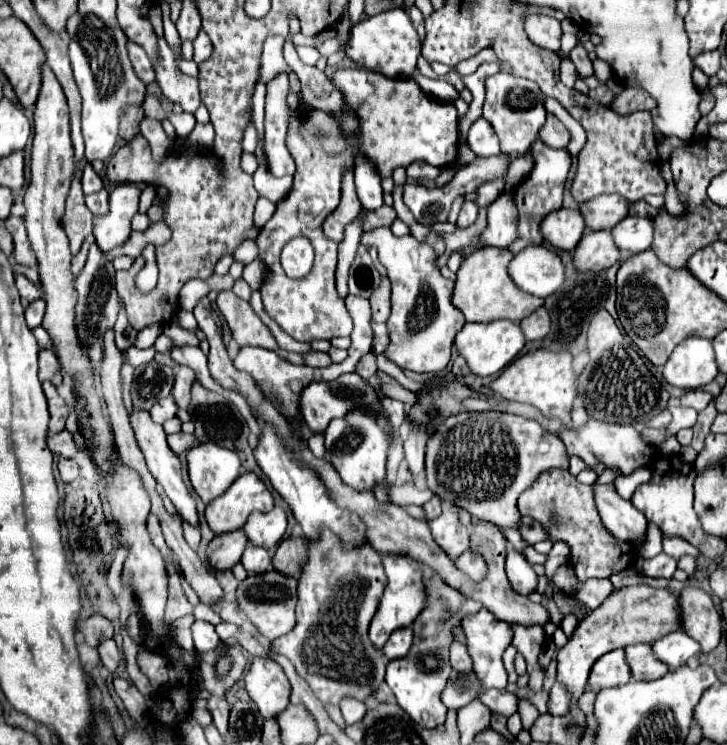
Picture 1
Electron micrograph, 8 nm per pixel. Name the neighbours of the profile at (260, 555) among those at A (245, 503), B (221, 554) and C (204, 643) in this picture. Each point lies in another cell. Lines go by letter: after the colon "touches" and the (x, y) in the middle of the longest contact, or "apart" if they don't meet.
A: apart
B: touches (243, 552)
C: apart

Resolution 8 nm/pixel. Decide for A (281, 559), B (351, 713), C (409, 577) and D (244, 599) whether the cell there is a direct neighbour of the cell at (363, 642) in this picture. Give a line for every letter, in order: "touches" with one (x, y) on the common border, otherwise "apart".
A: touches (305, 558)
B: touches (350, 696)
C: touches (378, 605)
D: touches (295, 612)

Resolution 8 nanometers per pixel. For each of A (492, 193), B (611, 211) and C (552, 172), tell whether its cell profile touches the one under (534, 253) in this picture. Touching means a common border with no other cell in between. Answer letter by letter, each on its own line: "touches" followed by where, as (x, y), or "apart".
A: apart
B: apart
C: touches (527, 246)

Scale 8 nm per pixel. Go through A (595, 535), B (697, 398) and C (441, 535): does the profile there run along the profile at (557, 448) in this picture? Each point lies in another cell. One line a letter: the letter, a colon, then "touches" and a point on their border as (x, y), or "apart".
A: touches (533, 485)
B: apart
C: touches (453, 506)

